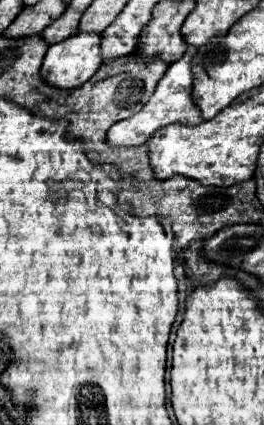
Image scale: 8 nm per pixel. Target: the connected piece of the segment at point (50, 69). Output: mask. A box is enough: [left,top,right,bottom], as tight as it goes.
[43,32,103,88]

